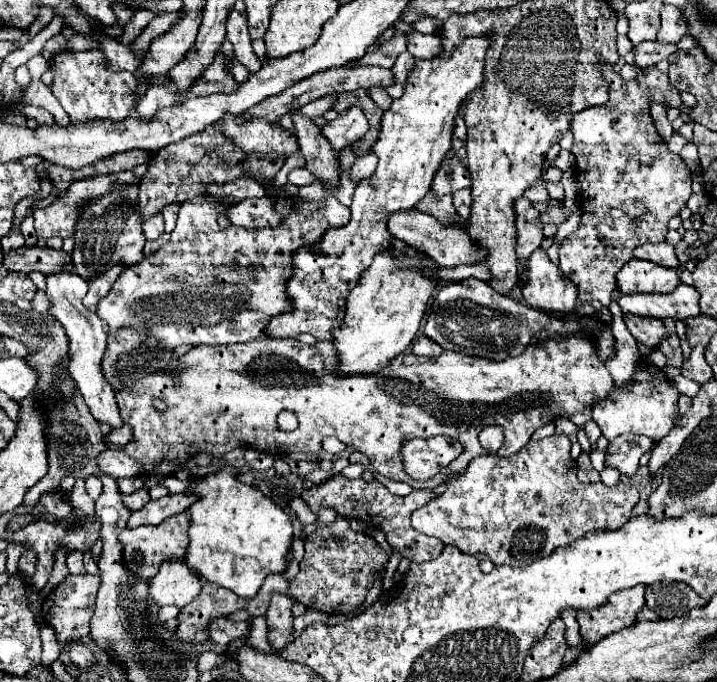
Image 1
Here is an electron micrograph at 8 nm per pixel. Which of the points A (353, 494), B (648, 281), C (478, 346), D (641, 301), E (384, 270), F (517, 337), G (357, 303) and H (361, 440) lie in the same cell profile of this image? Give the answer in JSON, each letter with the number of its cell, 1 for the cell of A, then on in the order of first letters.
{"A":1,"B":2,"C":3,"D":4,"E":5,"F":3,"G":5,"H":6}

